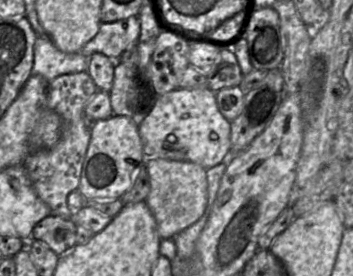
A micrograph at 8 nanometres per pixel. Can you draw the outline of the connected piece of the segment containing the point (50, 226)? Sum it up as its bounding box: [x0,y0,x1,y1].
[31,215,77,257]

